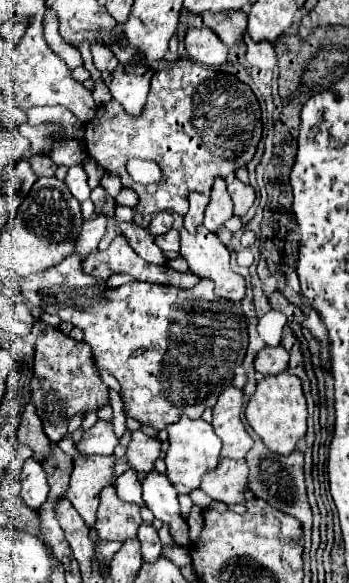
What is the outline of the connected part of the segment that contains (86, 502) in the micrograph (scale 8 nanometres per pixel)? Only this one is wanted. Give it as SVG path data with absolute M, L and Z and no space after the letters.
M69 436L57 442L57 448L67 452L74 461L67 498L83 516L87 526L93 526L95 512L99 506L99 490L111 482L111 468L115 466L113 455L83 456L77 451Z

